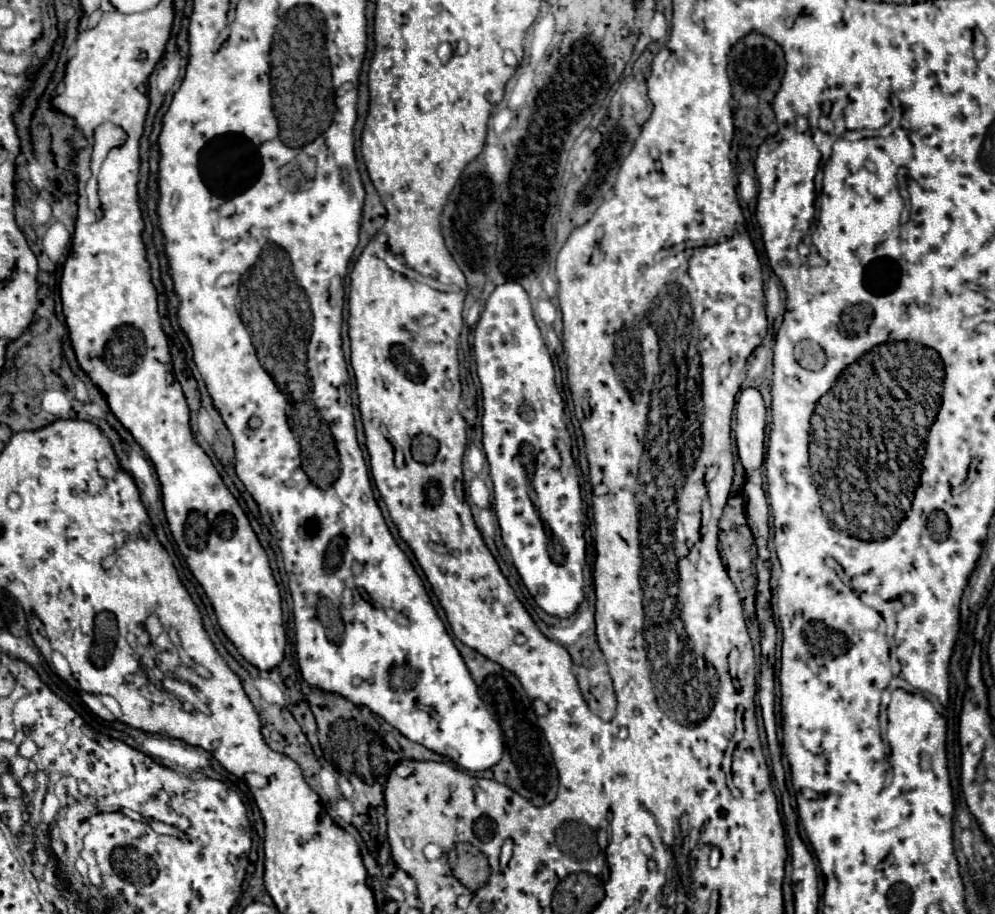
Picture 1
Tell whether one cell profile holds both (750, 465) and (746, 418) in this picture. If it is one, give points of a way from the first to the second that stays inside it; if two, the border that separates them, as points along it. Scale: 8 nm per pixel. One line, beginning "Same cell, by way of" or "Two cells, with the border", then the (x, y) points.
Same cell, by way of (753, 457)

